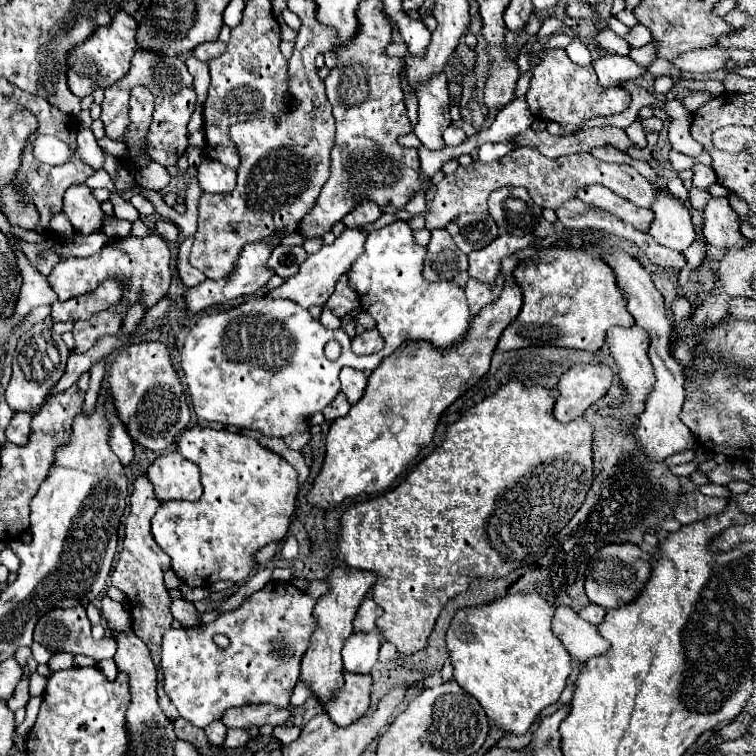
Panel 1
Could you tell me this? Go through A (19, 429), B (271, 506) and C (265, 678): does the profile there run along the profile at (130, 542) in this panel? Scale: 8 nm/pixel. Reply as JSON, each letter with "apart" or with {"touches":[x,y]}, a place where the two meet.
{"A":"apart","B":{"touches":[155,540]},"C":{"touches":[160,649]}}

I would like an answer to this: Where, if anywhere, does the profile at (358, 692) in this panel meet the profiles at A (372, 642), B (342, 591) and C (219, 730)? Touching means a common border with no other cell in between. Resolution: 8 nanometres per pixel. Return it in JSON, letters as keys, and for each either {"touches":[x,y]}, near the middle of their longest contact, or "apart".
{"A":{"touches":[355,673]},"B":{"touches":[338,691]},"C":"apart"}

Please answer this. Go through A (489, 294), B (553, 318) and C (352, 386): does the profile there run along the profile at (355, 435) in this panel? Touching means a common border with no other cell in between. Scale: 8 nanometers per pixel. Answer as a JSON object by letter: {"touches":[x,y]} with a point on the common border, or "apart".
{"A":{"touches":[495,298]},"B":{"touches":[521,298]},"C":{"touches":[363,392]}}

